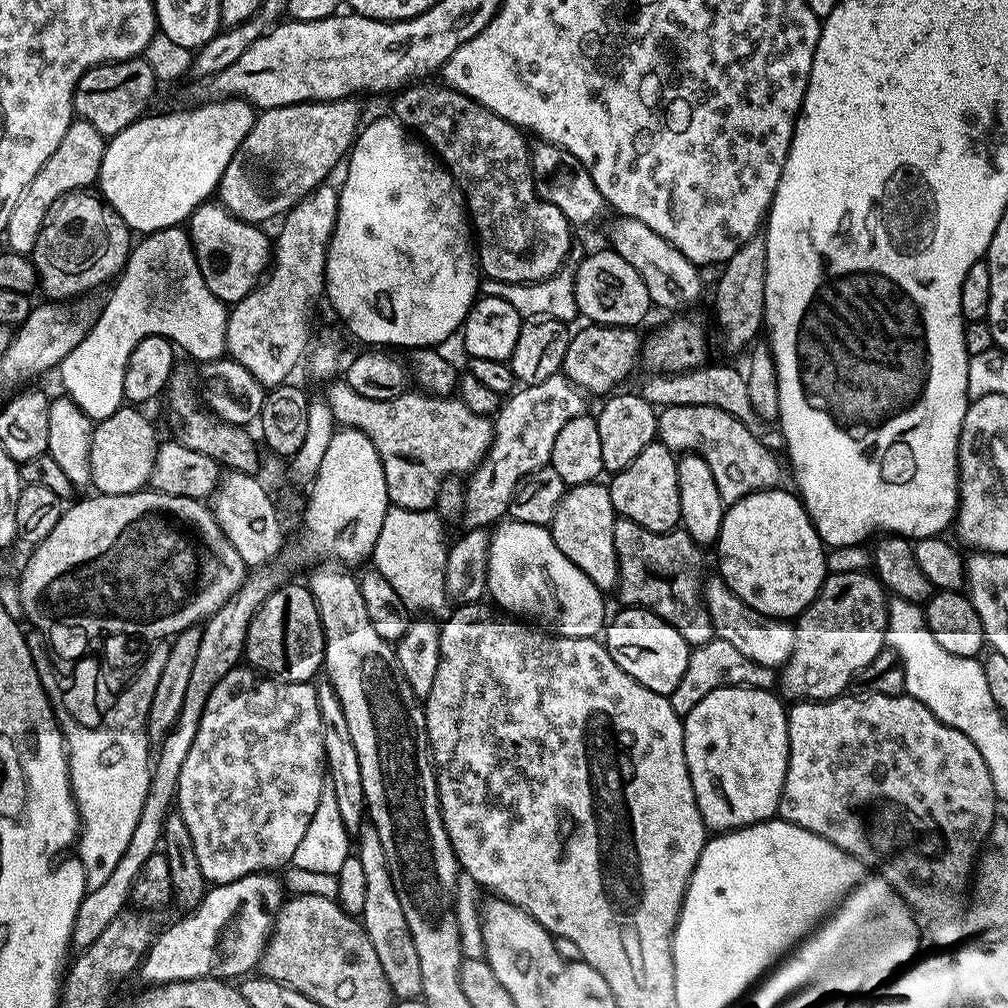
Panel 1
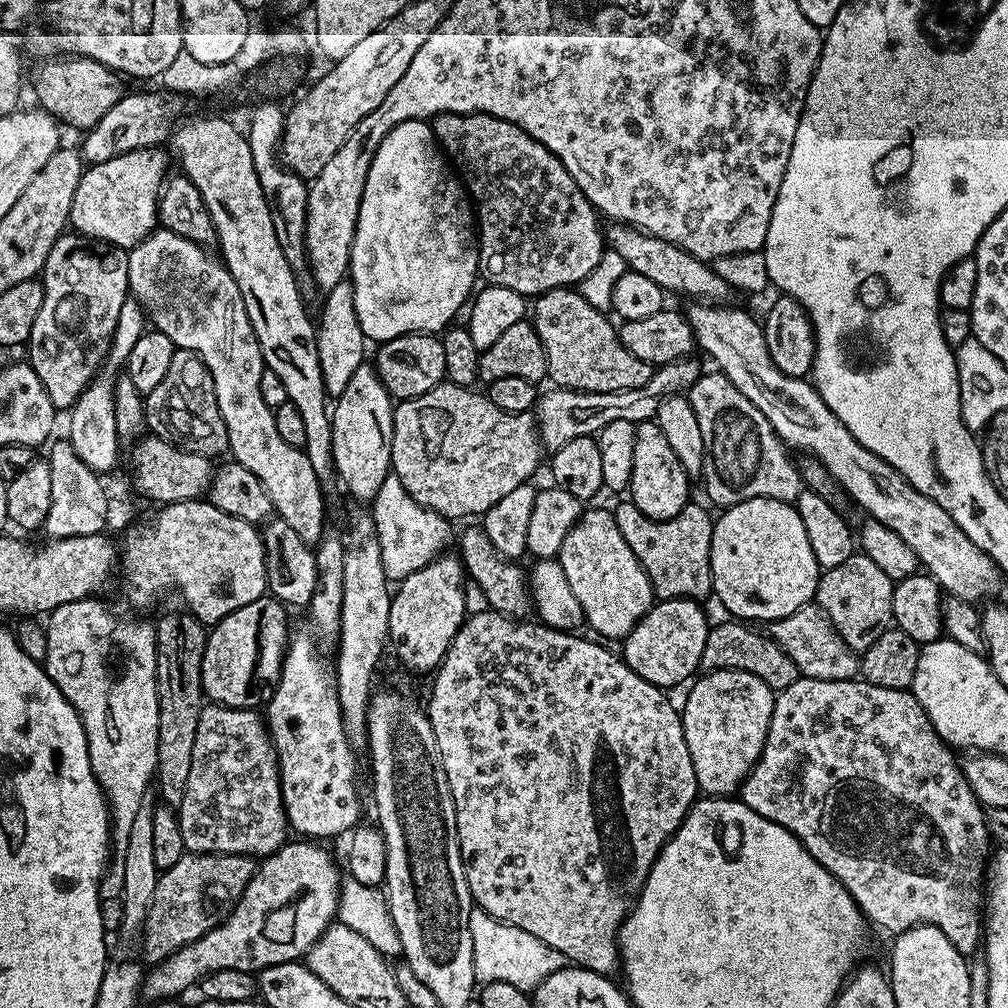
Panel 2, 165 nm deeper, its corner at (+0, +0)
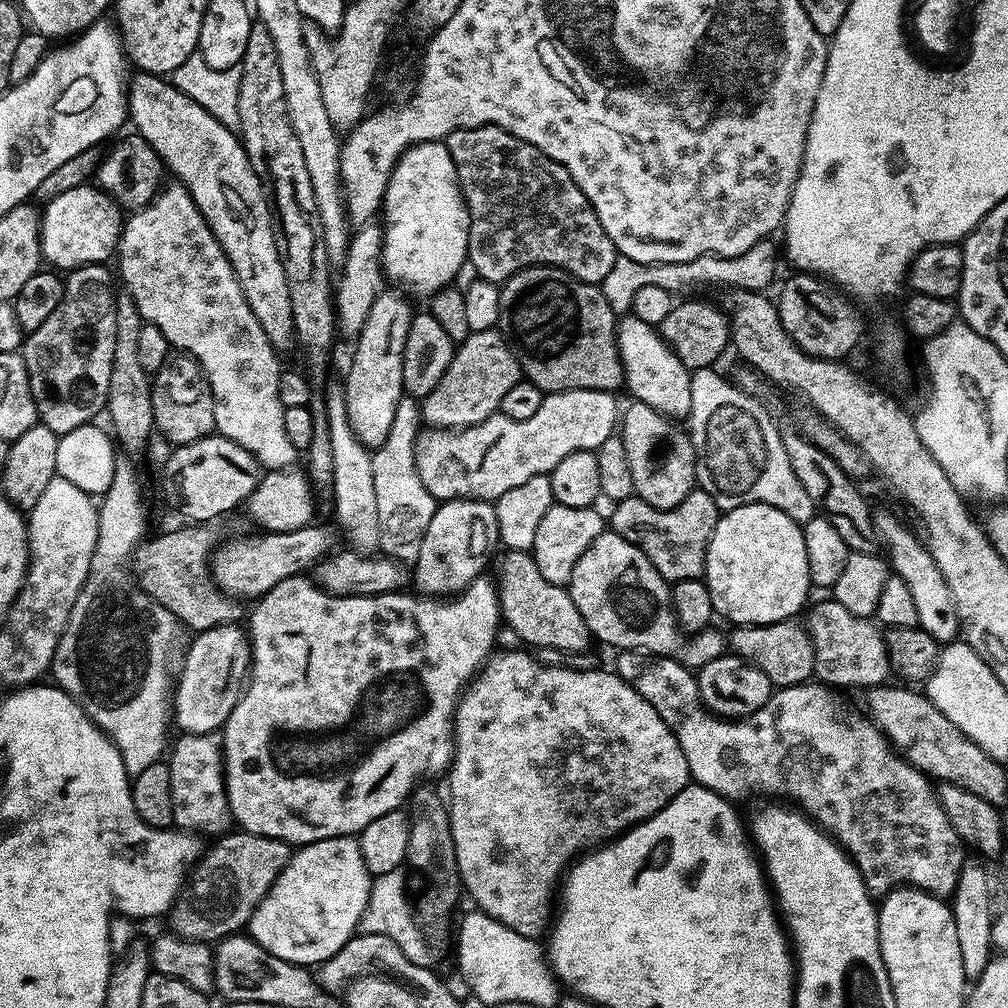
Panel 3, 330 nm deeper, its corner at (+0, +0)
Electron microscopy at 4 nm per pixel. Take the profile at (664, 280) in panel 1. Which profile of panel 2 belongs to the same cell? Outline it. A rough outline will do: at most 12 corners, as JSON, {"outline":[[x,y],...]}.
{"outline":[[692,302],[704,351],[785,445],[914,550],[948,596],[1005,577],[938,502],[866,450],[759,319]]}

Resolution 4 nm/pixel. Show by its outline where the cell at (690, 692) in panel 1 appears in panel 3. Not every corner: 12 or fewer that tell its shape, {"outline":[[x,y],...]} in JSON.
{"outline":[[803,623],[733,627],[730,648],[776,688],[813,679]]}

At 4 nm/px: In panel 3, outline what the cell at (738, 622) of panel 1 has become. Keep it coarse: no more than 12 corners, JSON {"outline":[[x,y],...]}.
{"outline":[[836,599],[807,609],[815,679],[867,690],[890,676],[884,632]]}

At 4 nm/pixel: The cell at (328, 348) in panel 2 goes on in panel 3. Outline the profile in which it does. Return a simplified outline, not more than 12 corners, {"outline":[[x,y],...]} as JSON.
{"outline":[[362,224],[334,286],[337,331],[360,335],[385,287],[384,230]]}

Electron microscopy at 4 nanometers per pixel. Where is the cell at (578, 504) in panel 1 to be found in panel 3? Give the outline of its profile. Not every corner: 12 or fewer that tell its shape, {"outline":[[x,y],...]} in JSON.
{"outline":[[605,530],[566,585],[591,635],[689,670],[726,636],[685,635],[669,581]]}

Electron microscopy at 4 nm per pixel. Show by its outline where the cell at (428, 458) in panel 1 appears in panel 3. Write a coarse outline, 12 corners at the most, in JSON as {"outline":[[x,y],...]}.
{"outline":[[550,392],[522,422],[497,414],[416,438],[437,502],[495,502],[595,452],[616,398]]}

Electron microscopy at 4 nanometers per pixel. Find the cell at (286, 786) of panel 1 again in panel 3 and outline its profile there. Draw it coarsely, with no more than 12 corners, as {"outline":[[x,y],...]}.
{"outline":[[217,733],[179,737],[167,761],[175,827],[233,827]]}

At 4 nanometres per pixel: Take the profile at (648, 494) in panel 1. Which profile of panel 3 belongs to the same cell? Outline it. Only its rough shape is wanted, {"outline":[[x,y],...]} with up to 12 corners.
{"outline":[[639,402],[622,412],[634,493],[673,508],[697,487],[692,438]]}

